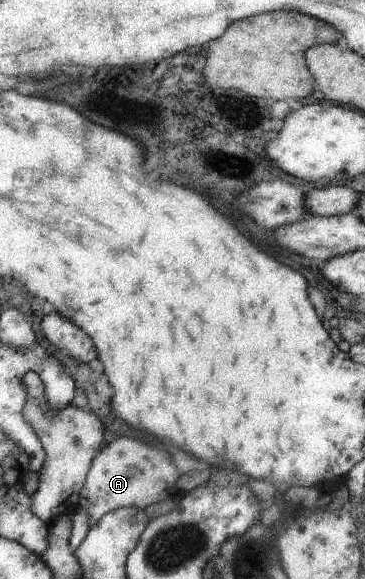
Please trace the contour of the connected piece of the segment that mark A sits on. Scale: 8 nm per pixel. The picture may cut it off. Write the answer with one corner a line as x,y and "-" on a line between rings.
118,437
103,445
92,459
85,483
78,492
76,505
90,515
88,527
92,527
102,515
113,509
146,509
152,503
164,501
174,492
174,482
179,475
171,454
170,445
164,449
164,446
148,445
128,437

